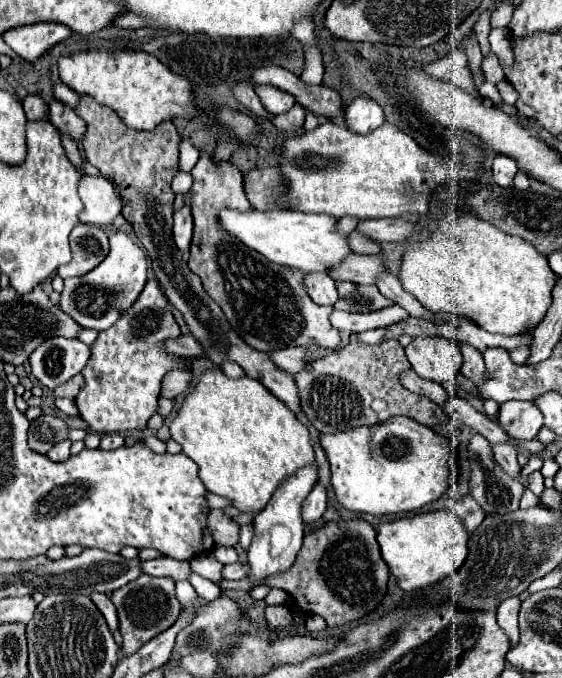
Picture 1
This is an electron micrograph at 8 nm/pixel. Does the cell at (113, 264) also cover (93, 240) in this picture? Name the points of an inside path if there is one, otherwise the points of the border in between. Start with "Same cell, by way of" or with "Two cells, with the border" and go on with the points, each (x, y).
Two cells, with the border (64, 279), (81, 277), (82, 275), (87, 275), (88, 271), (95, 269), (110, 252), (109, 236)

